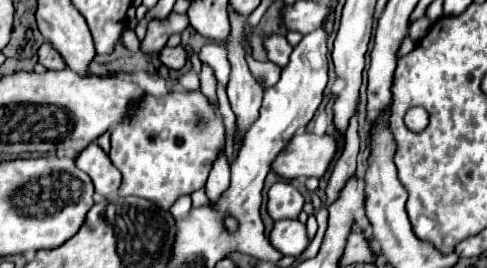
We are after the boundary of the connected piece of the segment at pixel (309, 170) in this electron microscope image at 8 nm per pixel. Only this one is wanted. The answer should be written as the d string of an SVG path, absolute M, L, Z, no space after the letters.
M295 135L287 147L271 161L271 171L289 181L307 177L319 179L327 171L335 151L337 139L331 135Z

